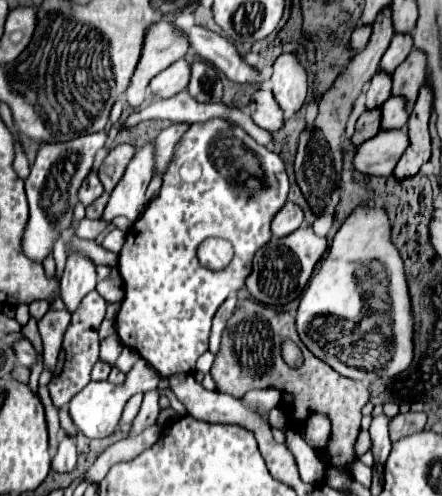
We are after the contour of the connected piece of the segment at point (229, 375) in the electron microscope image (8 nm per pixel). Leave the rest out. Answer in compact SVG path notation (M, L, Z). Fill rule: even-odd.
M242 300L238 302L238 308L234 316L230 318L230 324L222 336L222 348L220 354L214 360L212 366L212 378L218 384L218 392L232 394L234 398L242 398L252 388L266 388L274 386L282 392L290 392L296 396L292 410L288 416L292 418L292 424L306 424L306 420L312 416L312 412L322 412L332 420L332 436L330 446L322 452L326 456L326 462L334 468L346 468L350 470L354 456L354 442L360 432L360 418L362 408L368 402L368 386L364 382L354 382L350 378L340 376L334 368L330 368L326 362L318 360L308 348L304 348L298 332L296 322L290 312L280 312L268 306L262 306L256 300ZM284 336L290 336L304 352L304 366L302 368L290 368L280 354L280 342Z

